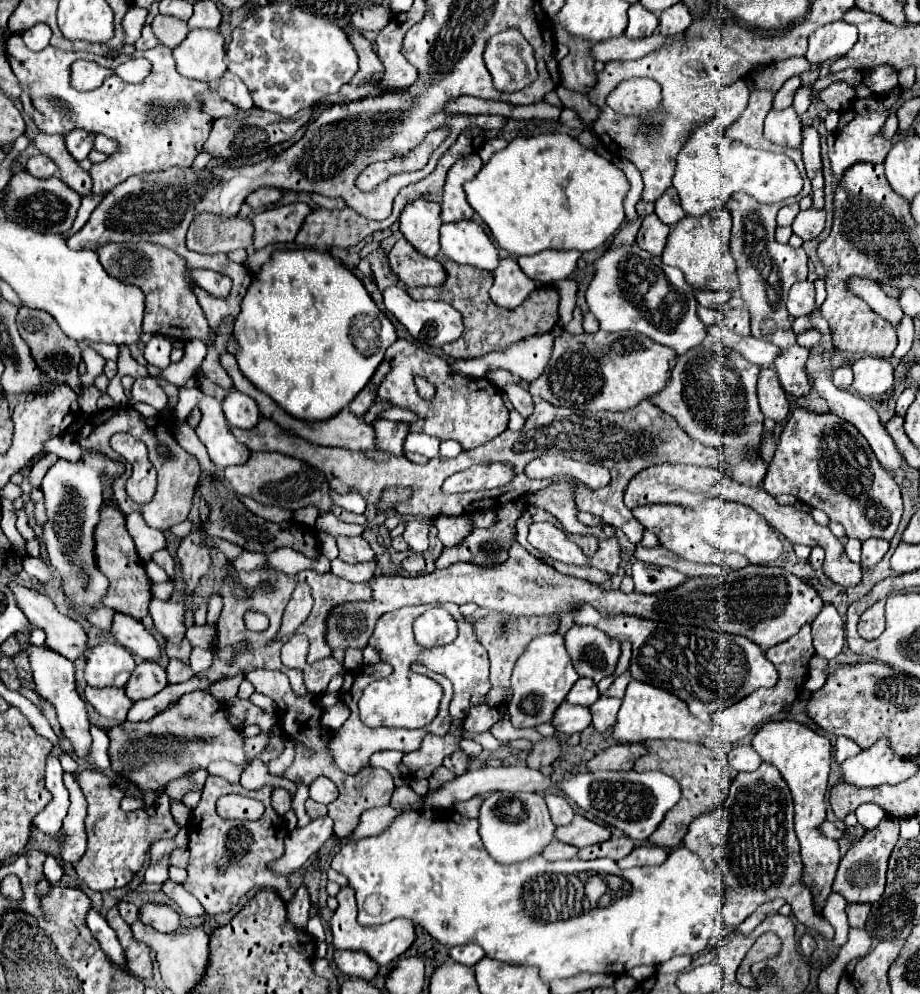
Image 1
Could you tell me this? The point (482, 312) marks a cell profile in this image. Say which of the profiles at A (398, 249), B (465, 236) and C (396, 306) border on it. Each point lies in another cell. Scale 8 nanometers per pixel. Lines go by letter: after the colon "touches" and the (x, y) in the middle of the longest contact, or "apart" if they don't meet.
A: touches (436, 285)
B: touches (464, 264)
C: touches (449, 305)

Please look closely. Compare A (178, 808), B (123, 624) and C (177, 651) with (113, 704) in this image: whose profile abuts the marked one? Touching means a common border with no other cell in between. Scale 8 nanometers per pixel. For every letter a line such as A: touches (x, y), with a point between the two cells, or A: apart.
A: apart
B: apart
C: apart

